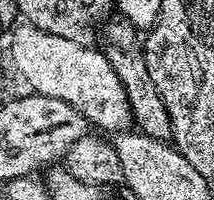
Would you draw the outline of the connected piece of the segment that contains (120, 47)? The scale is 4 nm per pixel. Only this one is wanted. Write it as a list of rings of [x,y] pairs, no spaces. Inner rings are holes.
[[[125,20],[117,21],[109,21],[103,27],[103,30],[105,29],[105,44],[103,43],[102,49],[110,60],[114,72],[118,72],[118,80],[122,80],[128,103],[132,109],[132,120],[135,129],[154,140],[168,142],[172,137],[170,112],[166,112],[166,104],[162,100],[162,96],[158,96],[158,88],[154,88],[154,80],[150,80],[150,72],[146,72],[146,60],[144,59],[141,35],[131,23]]]

